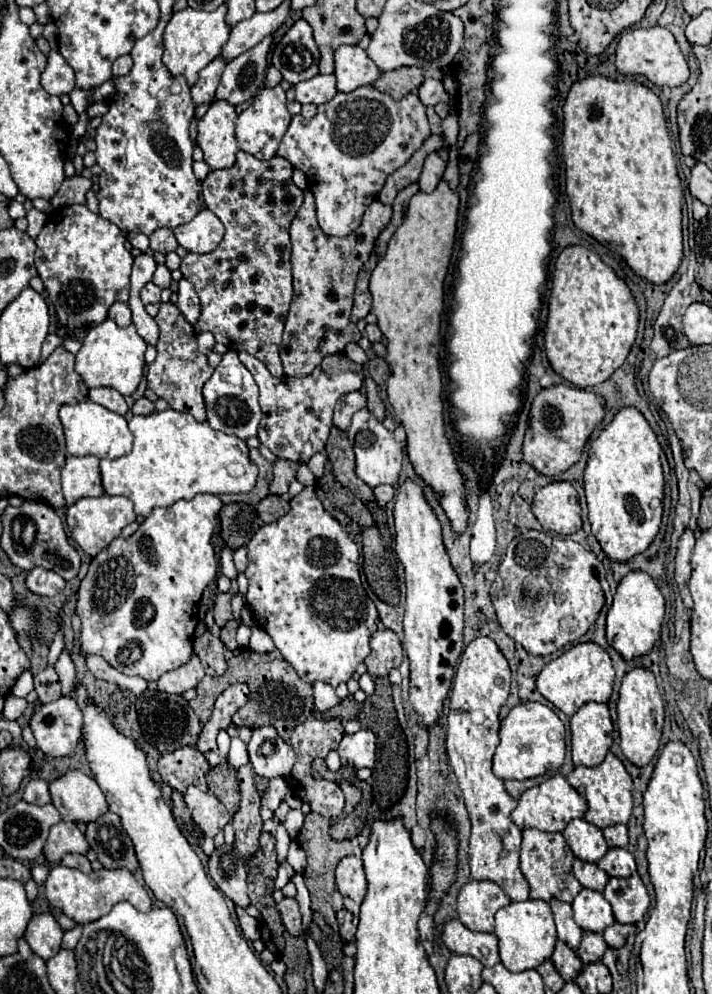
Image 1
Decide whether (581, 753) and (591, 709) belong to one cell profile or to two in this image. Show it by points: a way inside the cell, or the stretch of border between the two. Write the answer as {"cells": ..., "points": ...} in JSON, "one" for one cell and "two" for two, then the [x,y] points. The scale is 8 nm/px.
{"cells":"one","points":[[575,728]]}

